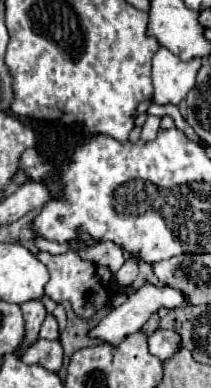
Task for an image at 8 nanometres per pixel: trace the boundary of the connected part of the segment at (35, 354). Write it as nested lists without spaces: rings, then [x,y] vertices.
[[[38,339],[36,343],[32,343],[30,347],[26,347],[22,351],[20,357],[24,363],[32,365],[38,363],[48,371],[58,371],[62,367],[62,345],[60,341],[46,341],[46,339]]]

